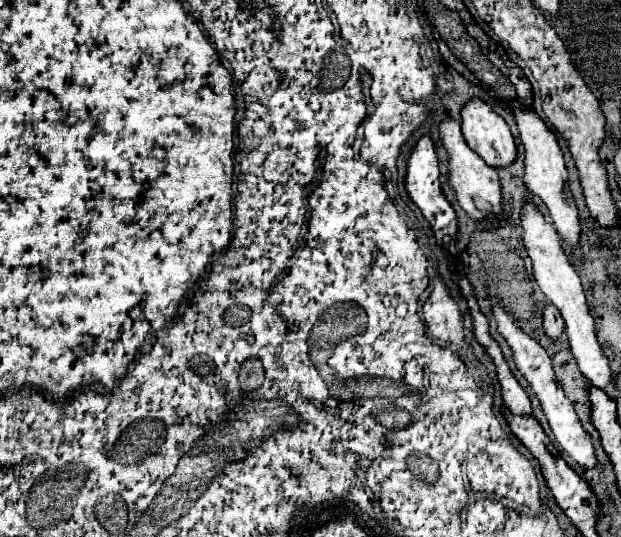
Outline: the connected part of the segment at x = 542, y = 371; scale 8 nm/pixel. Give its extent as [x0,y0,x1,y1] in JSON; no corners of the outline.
[491,303,595,467]

